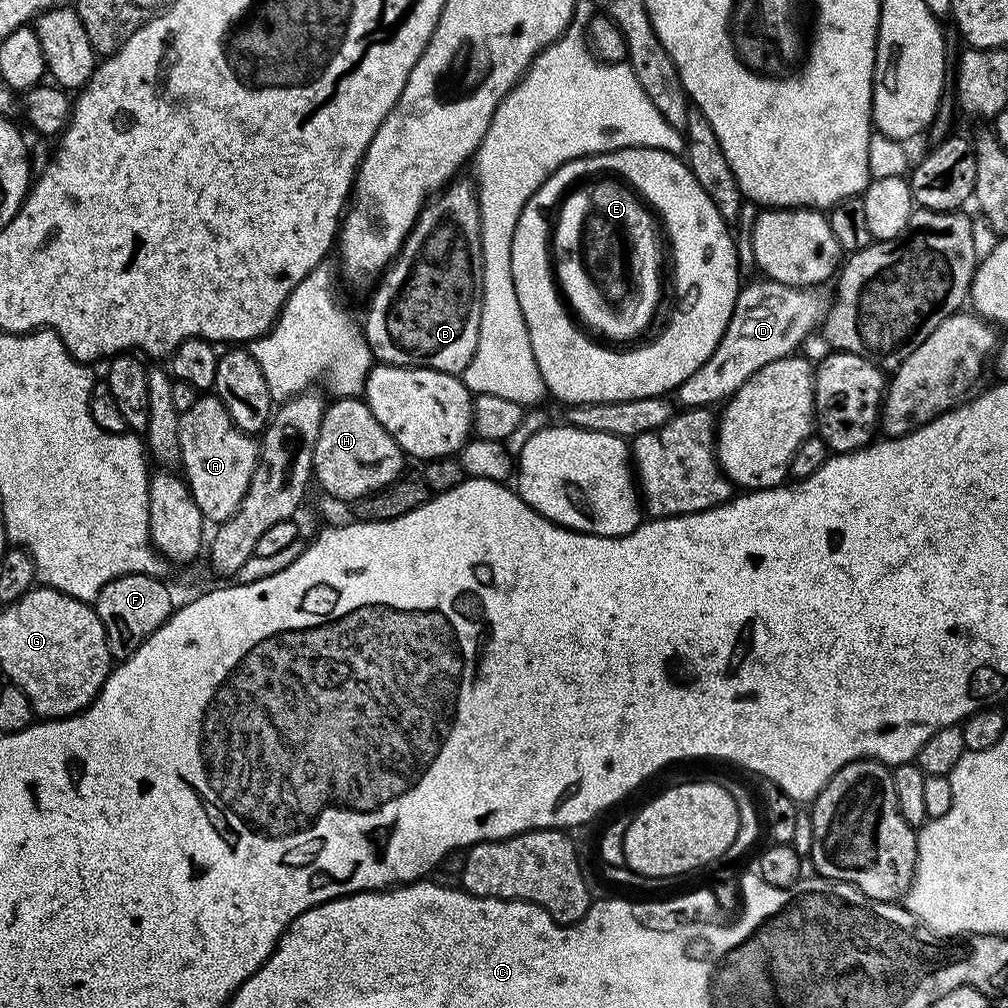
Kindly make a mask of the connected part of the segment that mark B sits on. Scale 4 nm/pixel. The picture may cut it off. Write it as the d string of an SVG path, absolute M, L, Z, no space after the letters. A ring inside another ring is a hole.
M453 179L451 183L441 188L439 192L428 197L408 237L404 239L404 245L400 247L400 253L396 255L396 259L388 265L386 271L379 277L378 283L380 285L377 286L376 293L373 294L372 301L368 304L368 317L362 320L364 337L368 339L372 355L379 363L406 366L407 368L429 368L439 372L462 374L466 370L466 366L470 366L470 362L476 357L478 330L480 329L480 319L482 318L482 238L480 237L480 211L476 201L475 187L469 181L467 184L466 181L460 179Z

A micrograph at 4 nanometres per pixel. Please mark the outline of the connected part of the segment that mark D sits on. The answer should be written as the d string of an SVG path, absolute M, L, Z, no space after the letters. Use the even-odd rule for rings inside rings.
M759 278L740 289L730 322L710 358L674 390L674 400L681 409L712 408L727 401L762 366L791 356L809 333L815 333L830 307L823 291L816 288L788 288L777 280Z

